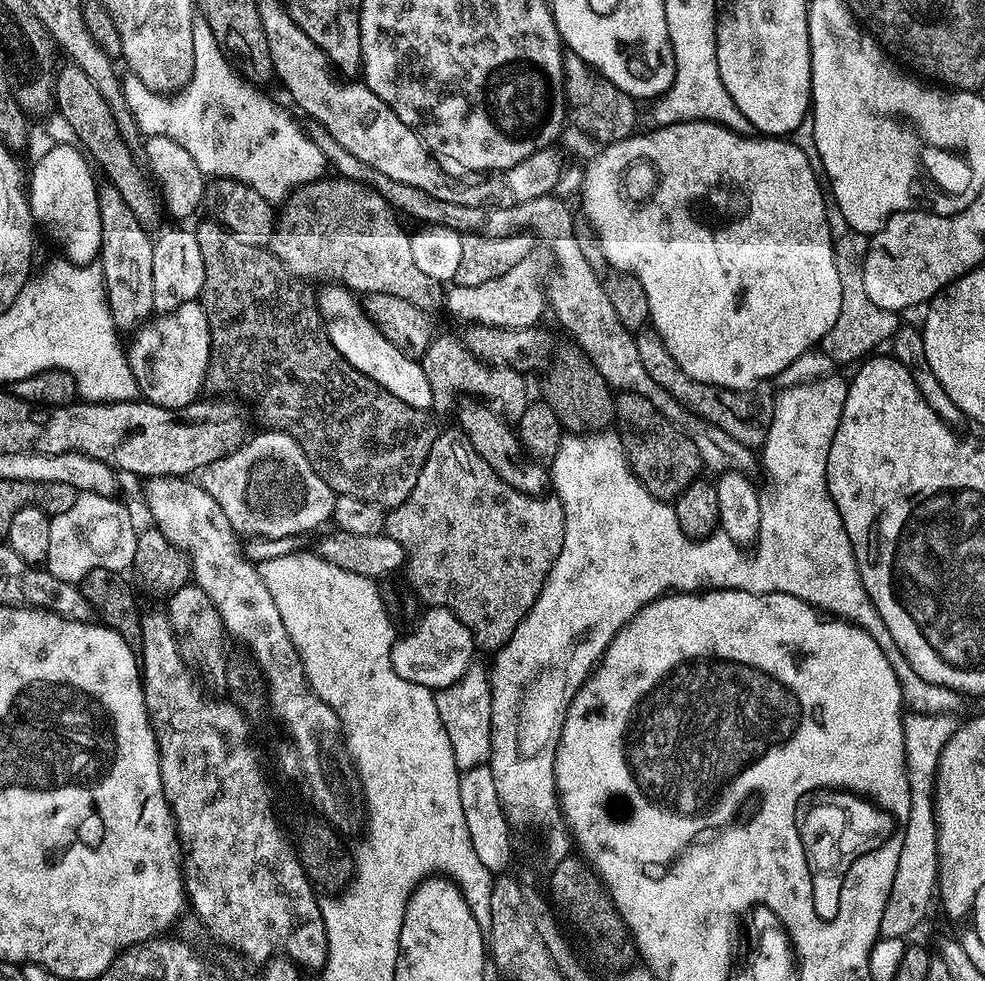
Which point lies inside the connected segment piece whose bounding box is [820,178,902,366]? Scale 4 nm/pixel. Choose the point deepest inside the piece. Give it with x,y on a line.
860,327

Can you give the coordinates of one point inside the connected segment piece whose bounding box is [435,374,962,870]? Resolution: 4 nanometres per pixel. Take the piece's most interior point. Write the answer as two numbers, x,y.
621,549

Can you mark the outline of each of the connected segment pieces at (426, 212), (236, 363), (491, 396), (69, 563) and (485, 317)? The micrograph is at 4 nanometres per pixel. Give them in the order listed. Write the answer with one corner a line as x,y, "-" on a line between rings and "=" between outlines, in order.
315,122
309,123
306,131
308,137
318,146
318,150
322,150
322,154
328,159
329,165
334,169
337,168
339,175
345,180
359,180
362,184
367,184
369,188
376,189
381,196
385,196
397,213
405,212
408,216
413,216
416,220
424,220
425,225
439,226
441,228
459,229
460,216
462,209
454,206
454,202
442,202
438,198
430,198
430,194
426,194
426,190
418,190
418,186
406,186
402,182
394,182
394,178
390,178
387,174
382,174
382,170
374,170
374,166
368,166
366,162
362,162
362,158
354,158
354,154
350,154
350,150
346,150
346,146
338,146
338,142
334,142
334,138
328,131
=
207,218
200,225
194,228
198,238
198,250
202,250
202,262
204,263
204,281
200,291
198,302
204,307
206,322
210,326
210,358
208,359
208,369
204,379
204,388
212,391
212,394
228,394
233,388
246,403
252,407
252,412
261,420
263,427
268,430
279,430
285,432
287,436
293,436
298,442
298,446
306,454
310,466
330,486
337,496
353,496
362,498
366,502
380,504
385,510
396,508
406,498
410,498
410,490
414,490
414,482
418,482
418,474
422,474
422,466
430,454
430,446
434,446
438,435
438,427
434,421
428,417
429,413
423,408
415,408
402,402
402,398
394,398
390,390
378,386
366,374
354,370
342,354
330,342
327,332
324,331
323,323
320,319
320,309
318,307
318,296
315,291
311,292
309,285
301,277
290,274
286,266
267,247
259,244
248,244
245,240
239,240
237,236
227,231
223,224
215,219
=
437,335
428,345
426,354
419,357
419,362
430,382
432,408
435,411
446,411
455,402
456,396
481,396
481,401
487,402
505,418
511,417
514,404
518,403
517,409
524,411
530,403
528,384
524,381
527,379
521,373
515,372
513,368
493,368
482,364
464,349
459,339
451,340
448,336
=
81,492
76,497
74,506
66,510
63,514
58,514
50,519
50,550
46,567
54,578
62,578
62,582
70,582
79,585
81,580
90,574
90,570
105,568
123,573
132,568
134,562
134,550
136,549
136,538
138,528
132,525
132,516
128,513
128,508
124,504
119,504
119,499
109,498
102,494
90,494
=
527,263
514,266
514,270
506,270
498,278
490,282
482,282
482,286
462,286
456,284
449,287
446,300
449,305
456,304
456,312
465,316
465,321
474,324
497,324
500,328
530,328
541,323
540,315
546,312
546,297
536,272
528,268

